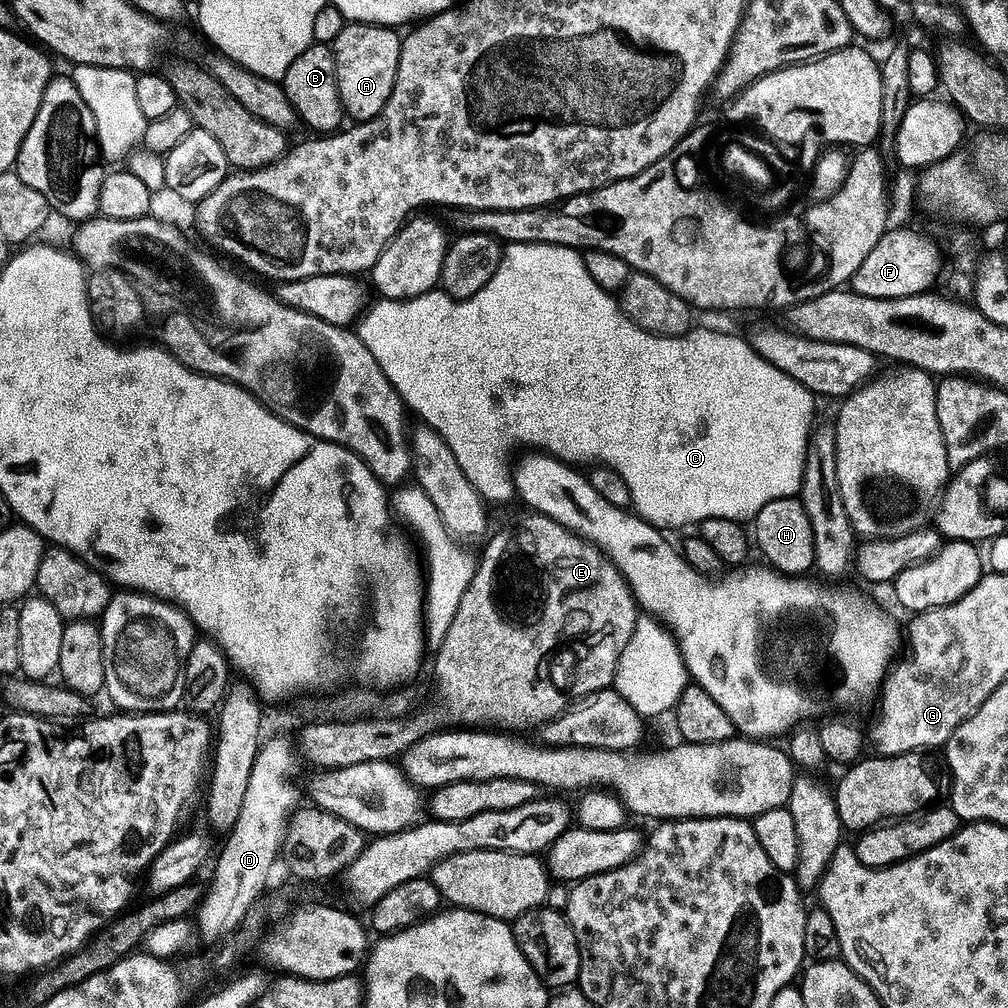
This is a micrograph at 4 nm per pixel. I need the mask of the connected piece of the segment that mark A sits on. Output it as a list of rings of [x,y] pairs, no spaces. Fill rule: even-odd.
[[[353,24],[340,29],[334,42],[338,78],[340,79],[340,97],[344,111],[353,121],[372,120],[390,102],[390,94],[396,85],[396,75],[400,65],[400,45],[402,36],[391,28],[380,28],[377,24]]]

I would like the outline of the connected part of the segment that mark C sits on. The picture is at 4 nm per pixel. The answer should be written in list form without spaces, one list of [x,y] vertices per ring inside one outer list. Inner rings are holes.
[[[514,244],[511,245],[512,260],[516,263],[516,268],[520,272],[512,272],[508,276],[508,280],[497,279],[495,283],[488,284],[480,293],[471,297],[469,300],[456,300],[455,297],[449,295],[447,291],[437,290],[428,292],[424,296],[419,296],[413,300],[385,300],[381,299],[380,304],[376,304],[366,315],[359,321],[358,334],[362,338],[362,342],[366,342],[366,350],[370,350],[370,354],[374,354],[374,358],[378,358],[378,366],[382,366],[382,370],[386,374],[386,378],[390,378],[390,382],[396,388],[396,393],[404,400],[405,405],[413,413],[417,412],[421,416],[423,423],[439,434],[446,442],[446,446],[450,446],[450,450],[454,450],[454,458],[458,458],[458,466],[462,466],[462,474],[466,474],[466,478],[470,478],[470,482],[478,490],[478,494],[489,505],[508,504],[511,500],[517,499],[516,486],[514,483],[514,472],[508,468],[508,459],[512,456],[512,451],[515,448],[528,448],[524,450],[539,450],[541,453],[556,457],[557,460],[564,461],[565,464],[573,466],[584,466],[580,464],[590,464],[589,466],[603,466],[616,471],[622,478],[625,479],[626,485],[629,486],[630,494],[632,495],[632,505],[637,516],[643,519],[646,523],[659,530],[667,530],[666,528],[688,528],[699,526],[705,520],[710,518],[726,518],[727,520],[735,520],[737,522],[752,522],[755,521],[756,515],[762,510],[762,506],[770,506],[770,502],[775,500],[790,500],[801,495],[801,488],[804,482],[804,468],[807,466],[807,454],[809,437],[813,433],[814,421],[812,415],[816,412],[816,404],[814,396],[811,392],[805,389],[799,382],[792,380],[782,370],[776,369],[766,362],[753,350],[751,343],[744,342],[740,348],[740,340],[736,336],[727,336],[724,332],[711,332],[708,328],[697,327],[685,333],[683,336],[664,337],[656,336],[654,333],[640,329],[631,318],[621,308],[621,301],[617,299],[611,292],[604,292],[602,286],[591,277],[590,270],[587,269],[585,257],[581,255],[575,248],[563,248],[562,246],[550,246],[549,244]]]

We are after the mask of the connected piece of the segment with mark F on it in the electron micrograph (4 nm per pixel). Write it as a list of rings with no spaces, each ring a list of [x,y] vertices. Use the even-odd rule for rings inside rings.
[[[912,228],[889,229],[851,279],[851,289],[862,294],[863,297],[882,298],[883,300],[929,293],[933,289],[931,287],[935,284],[942,266],[940,262],[919,262],[917,258],[910,260],[910,244],[917,244],[926,239],[923,233],[913,230]]]

